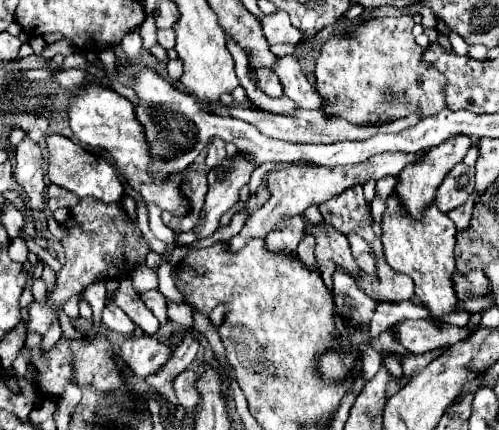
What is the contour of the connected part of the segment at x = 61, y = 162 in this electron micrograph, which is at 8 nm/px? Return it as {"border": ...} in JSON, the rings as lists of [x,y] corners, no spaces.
{"border":[[[50,135],[46,139],[46,145],[48,145],[48,177],[52,183],[76,193],[78,197],[94,197],[102,203],[120,203],[124,199],[124,181],[120,179],[116,167],[86,151],[84,147],[80,147],[78,143],[70,141],[68,137],[64,135]]]}

